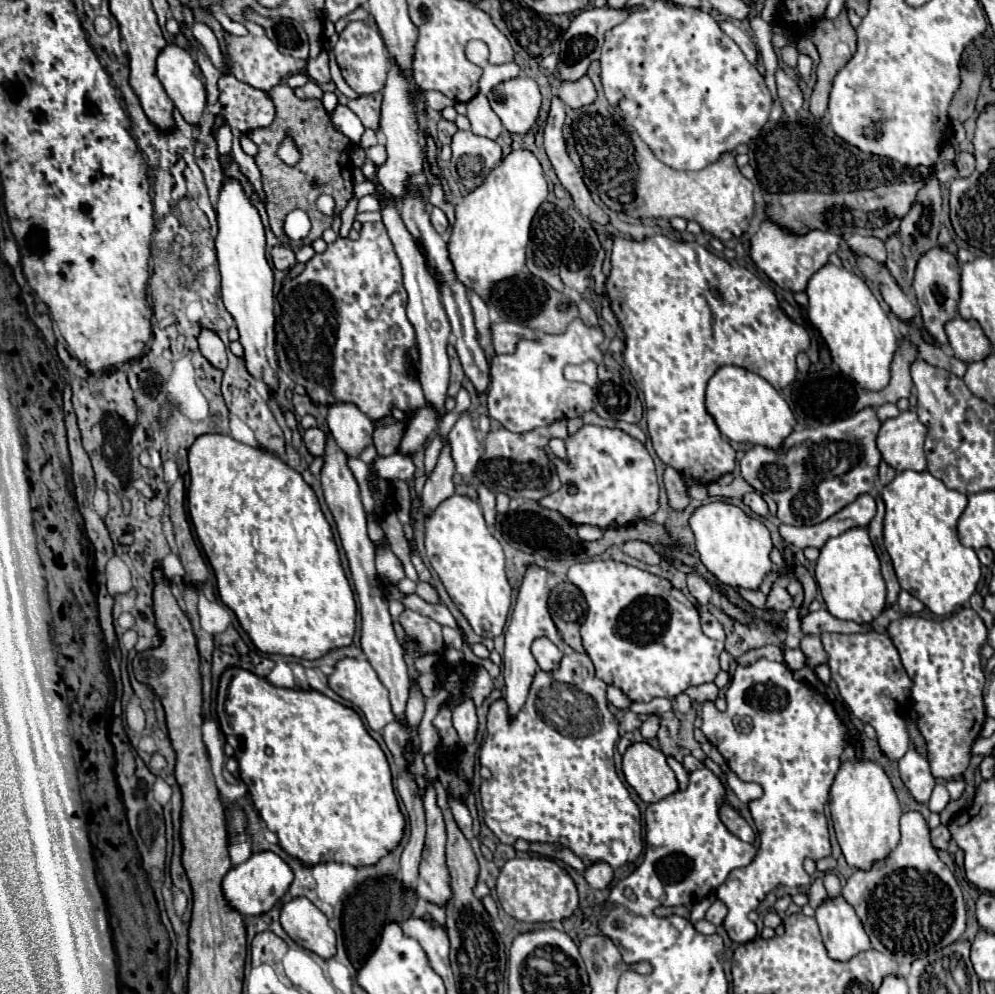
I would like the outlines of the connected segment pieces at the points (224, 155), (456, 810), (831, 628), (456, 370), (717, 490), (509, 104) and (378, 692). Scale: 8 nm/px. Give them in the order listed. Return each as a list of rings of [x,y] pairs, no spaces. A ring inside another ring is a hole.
[[[226,122],[218,130],[218,150],[220,150],[220,162],[222,166],[226,166],[230,162],[228,152],[232,150],[232,130],[228,130]]]
[[[448,796],[448,804],[450,804],[452,816],[454,816],[458,828],[462,830],[462,834],[464,834],[468,840],[472,840],[472,836],[474,836],[474,834],[472,834],[472,816],[470,816],[466,804],[464,804],[462,800],[452,798],[452,796]]]
[[[820,608],[818,612],[810,612],[804,620],[802,620],[802,632],[804,634],[824,634],[824,632],[842,632],[842,634],[850,634],[850,632],[868,632],[870,624],[858,624],[858,622],[850,622],[850,620],[838,620],[832,614],[828,614],[826,608]]]
[[[448,346],[448,356],[450,356],[450,388],[448,388],[448,396],[456,396],[458,390],[462,388],[462,380],[464,380],[464,370],[460,366],[458,354],[454,350],[454,346]]]
[[[742,477],[734,479],[730,484],[731,485],[721,486],[717,482],[711,483],[708,488],[709,496],[737,499],[746,493],[756,491]]]
[[[516,76],[490,90],[488,102],[508,132],[526,134],[538,118],[540,90],[532,78]]]
[[[358,658],[338,660],[334,666],[334,672],[328,676],[328,686],[336,694],[340,694],[344,700],[348,700],[360,708],[372,730],[380,732],[388,722],[394,720],[394,714],[392,714],[392,708],[388,702],[388,690],[384,690],[384,684],[380,682],[378,674],[374,672],[374,668],[370,666],[368,660],[358,660]]]

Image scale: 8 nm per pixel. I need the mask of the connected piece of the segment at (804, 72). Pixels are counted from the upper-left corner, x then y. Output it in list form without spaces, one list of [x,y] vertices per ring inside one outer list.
[[[800,54],[800,60],[798,60],[798,74],[800,74],[800,78],[804,82],[808,82],[810,80],[810,72],[812,72],[812,60],[810,60],[810,56]]]

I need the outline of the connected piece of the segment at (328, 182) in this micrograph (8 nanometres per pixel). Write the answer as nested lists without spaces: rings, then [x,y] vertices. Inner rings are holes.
[[[278,84],[268,94],[276,104],[276,118],[270,126],[264,126],[260,130],[250,130],[248,134],[254,140],[254,144],[258,146],[256,164],[262,172],[270,228],[282,240],[282,244],[292,246],[290,238],[284,234],[282,224],[284,224],[284,218],[288,216],[288,212],[300,208],[312,220],[310,236],[314,242],[332,224],[332,218],[324,216],[316,208],[316,198],[320,194],[330,194],[336,200],[336,214],[340,214],[346,208],[348,200],[352,198],[352,164],[348,160],[348,152],[352,148],[352,142],[350,142],[350,138],[346,138],[344,134],[340,134],[332,128],[322,100],[302,100],[302,98],[294,96],[290,86],[286,86],[286,84]],[[286,134],[294,136],[294,140],[302,152],[302,158],[296,166],[286,166],[276,156],[276,146],[282,142],[282,138]]]

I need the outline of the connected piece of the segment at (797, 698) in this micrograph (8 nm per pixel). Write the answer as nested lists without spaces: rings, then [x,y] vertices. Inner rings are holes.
[[[768,658],[736,666],[726,690],[726,704],[728,716],[748,714],[754,728],[750,734],[738,734],[736,730],[728,730],[728,734],[714,732],[712,744],[740,780],[756,782],[764,790],[762,798],[748,802],[760,836],[756,858],[748,866],[732,870],[724,886],[716,890],[716,896],[728,906],[722,926],[732,942],[742,944],[756,936],[756,924],[748,920],[748,914],[758,908],[766,894],[778,886],[808,886],[810,876],[804,872],[804,858],[820,860],[830,856],[824,804],[840,766],[846,728],[830,702],[812,686],[798,682],[784,664]]]

